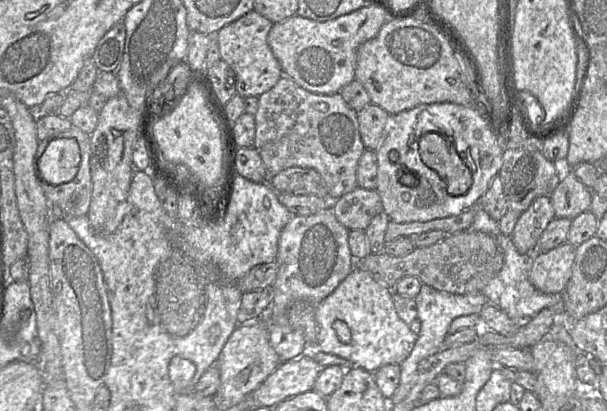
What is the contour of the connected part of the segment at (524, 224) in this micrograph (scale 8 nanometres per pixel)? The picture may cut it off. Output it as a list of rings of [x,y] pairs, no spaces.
[[[539,196],[532,201],[526,211],[519,216],[511,240],[522,255],[534,254],[543,230],[555,217],[550,196]]]

